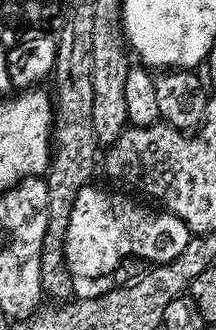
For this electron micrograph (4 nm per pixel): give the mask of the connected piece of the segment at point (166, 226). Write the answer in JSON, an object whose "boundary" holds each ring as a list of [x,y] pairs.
{"boundary":[[[92,187],[80,188],[68,219],[64,260],[73,277],[85,276],[88,280],[96,280],[99,276],[111,277],[118,262],[127,256],[141,256],[153,265],[168,264],[186,250],[190,233],[182,218],[167,210],[147,208],[120,192]]]}

